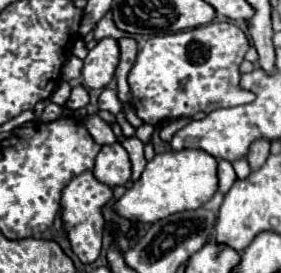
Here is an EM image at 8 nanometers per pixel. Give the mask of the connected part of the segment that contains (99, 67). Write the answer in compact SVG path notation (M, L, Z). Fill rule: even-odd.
M102 38L84 58L82 82L86 88L104 88L112 78L120 60L118 42L114 38Z

